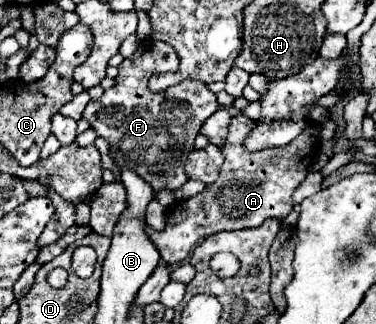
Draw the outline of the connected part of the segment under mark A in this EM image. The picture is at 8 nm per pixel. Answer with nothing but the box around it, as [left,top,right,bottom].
[144,113,320,265]

